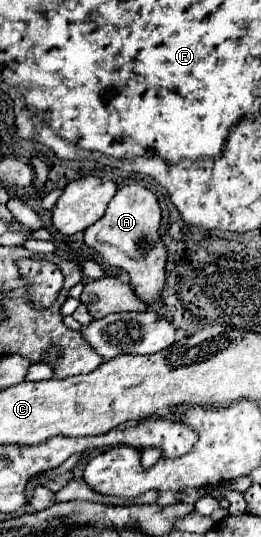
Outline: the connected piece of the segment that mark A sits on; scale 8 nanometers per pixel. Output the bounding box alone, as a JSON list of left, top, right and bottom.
[84,185,166,307]

